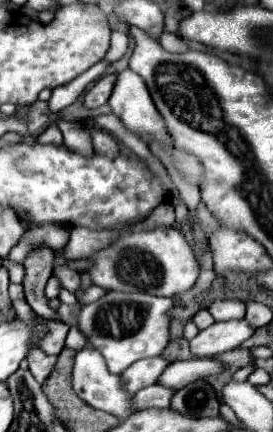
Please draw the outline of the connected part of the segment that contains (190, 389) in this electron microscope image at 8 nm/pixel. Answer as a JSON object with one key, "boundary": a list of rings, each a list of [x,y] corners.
{"boundary":[[[196,380],[174,392],[170,408],[188,416],[218,416],[218,396],[206,380]]]}

